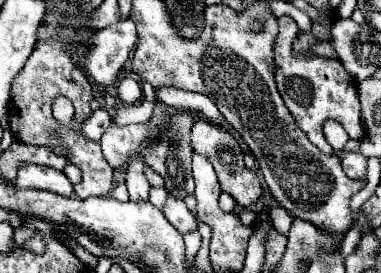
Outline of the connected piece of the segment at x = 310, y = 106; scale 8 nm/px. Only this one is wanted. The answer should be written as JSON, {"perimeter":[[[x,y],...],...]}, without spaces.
{"perimeter":[[[291,17],[279,19],[279,33],[275,37],[275,81],[279,87],[279,93],[291,111],[295,123],[305,131],[309,141],[317,145],[323,153],[331,155],[333,149],[323,137],[323,121],[335,119],[339,121],[351,139],[363,139],[365,127],[361,123],[361,111],[359,111],[359,97],[355,89],[355,79],[345,71],[345,67],[337,59],[327,57],[305,57],[297,55],[293,49],[295,39],[299,37],[299,27]]]}

